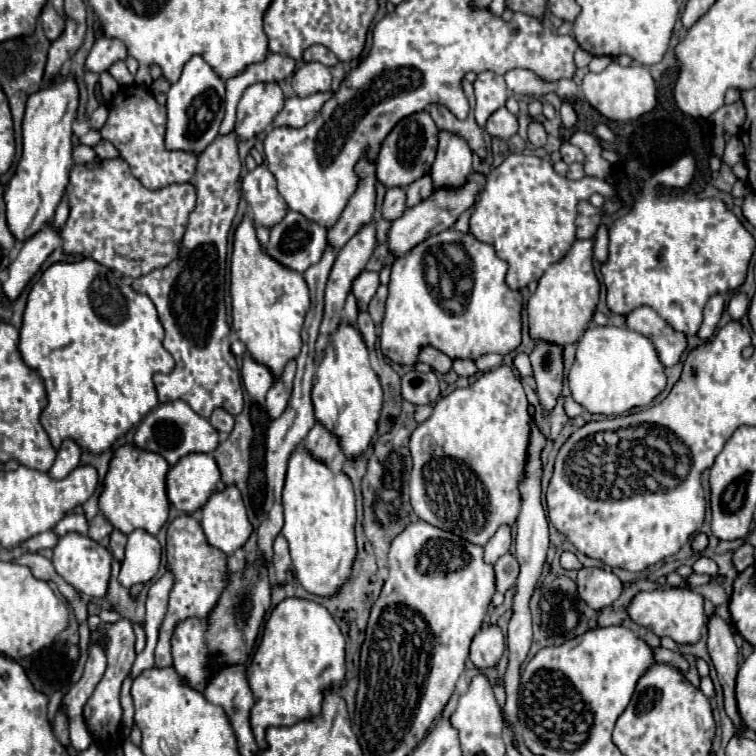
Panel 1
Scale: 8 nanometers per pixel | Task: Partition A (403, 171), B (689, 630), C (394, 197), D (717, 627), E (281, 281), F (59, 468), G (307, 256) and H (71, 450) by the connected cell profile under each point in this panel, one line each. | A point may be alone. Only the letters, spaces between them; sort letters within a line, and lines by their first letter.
A
B
C
D
E
F H
G

